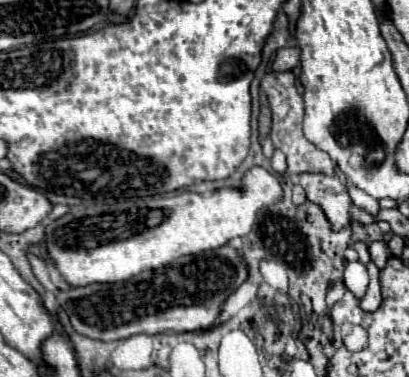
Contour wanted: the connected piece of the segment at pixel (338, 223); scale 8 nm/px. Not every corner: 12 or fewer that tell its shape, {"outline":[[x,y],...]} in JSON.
{"outline":[[300,173],[308,201],[322,207],[332,229],[352,219],[376,221],[352,205],[340,179]]}

